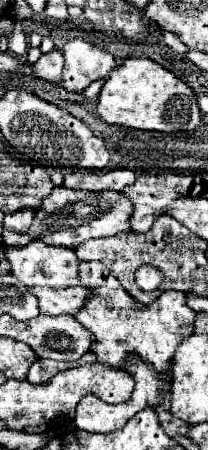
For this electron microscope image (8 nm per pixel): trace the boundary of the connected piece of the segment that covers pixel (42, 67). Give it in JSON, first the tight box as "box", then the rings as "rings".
{"box":[26,49,64,81],"rings":[[[58,49],[50,53],[42,53],[42,57],[36,63],[26,63],[26,67],[32,67],[38,77],[48,79],[48,81],[62,81],[62,70],[64,67],[64,57]]]}

